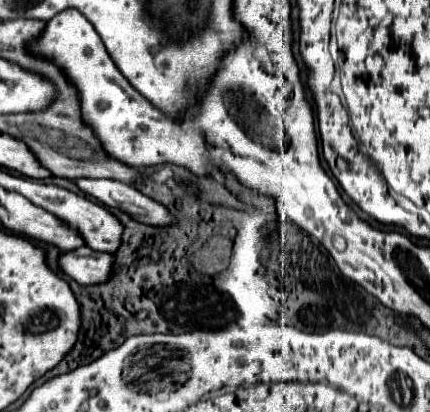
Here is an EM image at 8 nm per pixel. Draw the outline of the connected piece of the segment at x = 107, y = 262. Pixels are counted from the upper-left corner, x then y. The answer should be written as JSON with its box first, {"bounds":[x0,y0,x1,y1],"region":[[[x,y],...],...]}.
{"bounds":[60,247,114,285],"region":[[[80,247],[66,251],[60,257],[60,267],[80,285],[106,283],[106,279],[110,279],[114,273],[114,255],[92,251],[90,247]]]}

